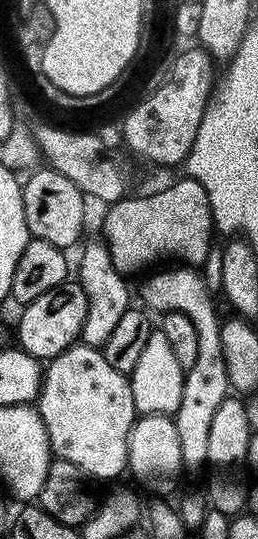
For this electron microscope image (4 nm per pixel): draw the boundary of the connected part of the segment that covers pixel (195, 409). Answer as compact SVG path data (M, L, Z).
M170 265L150 274L145 276L147 279L142 283L142 299L147 303L145 306L151 312L177 313L188 317L188 321L196 325L196 337L200 337L200 354L196 356L196 365L185 368L184 397L180 397L180 409L176 409L172 416L180 437L183 468L187 472L198 471L208 464L208 432L212 430L216 409L220 409L220 401L231 394L228 368L224 365L224 352L220 350L220 314L214 308L215 296L208 293L206 277L201 270L190 265Z

